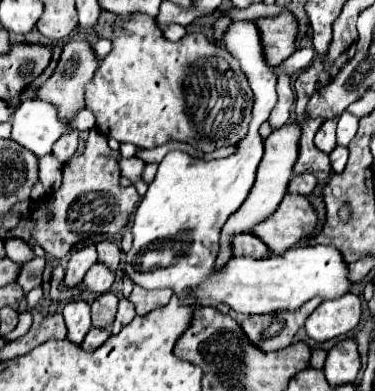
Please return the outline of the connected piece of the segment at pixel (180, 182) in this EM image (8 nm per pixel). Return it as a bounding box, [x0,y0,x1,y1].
[124,20,354,316]

